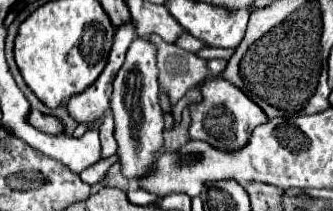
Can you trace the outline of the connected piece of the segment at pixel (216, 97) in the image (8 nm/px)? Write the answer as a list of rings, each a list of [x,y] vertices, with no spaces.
[[[213,76],[213,78],[207,78],[205,82],[201,82],[199,86],[201,86],[203,100],[197,104],[189,104],[189,112],[191,112],[189,138],[209,142],[215,148],[237,150],[247,142],[251,130],[257,124],[267,122],[265,112],[253,100],[249,100],[249,96],[245,96],[245,92],[241,92],[241,88],[229,84],[229,80],[221,80],[219,76]]]

